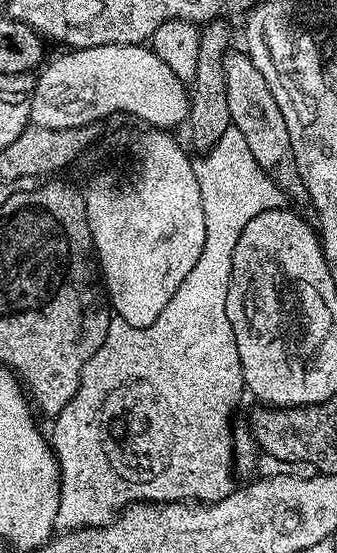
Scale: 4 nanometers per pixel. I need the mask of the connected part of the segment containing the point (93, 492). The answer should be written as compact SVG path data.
M229 127L223 134L223 138L219 138L219 142L215 142L215 146L204 153L200 159L201 161L199 159L196 161L195 167L199 182L199 194L203 198L205 237L203 238L203 252L199 254L199 260L192 267L191 274L187 274L187 278L183 278L179 290L175 290L175 294L171 294L171 302L167 302L167 306L163 306L163 314L159 314L159 318L155 318L155 322L151 322L151 326L132 328L127 326L127 322L116 318L110 319L107 326L107 338L103 342L103 346L99 346L99 350L95 350L95 354L91 354L91 358L87 358L87 362L83 366L79 378L79 390L75 390L75 398L71 398L71 402L67 402L67 406L63 406L61 413L52 421L51 447L57 456L57 465L61 471L59 512L57 514L58 529L102 528L104 524L110 524L124 508L138 502L170 504L176 500L186 502L222 500L235 487L234 425L229 424L229 419L233 416L233 406L240 398L241 392L243 396L245 379L241 373L239 350L235 346L235 334L231 330L231 322L227 322L227 290L231 282L231 262L233 261L235 242L239 242L239 234L243 234L243 226L247 226L247 222L251 222L251 218L255 218L267 210L286 207L287 197L283 189L261 169L259 162L255 162L255 154L251 154L251 150L247 150L247 141L235 127Z

